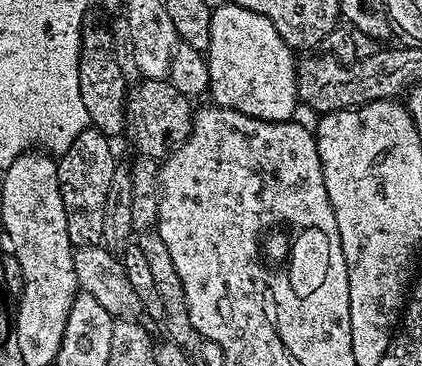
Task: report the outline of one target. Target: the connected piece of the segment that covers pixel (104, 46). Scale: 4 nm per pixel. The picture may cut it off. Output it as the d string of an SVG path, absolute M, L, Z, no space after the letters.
M86 25L81 31L81 55L79 56L79 96L83 96L83 108L87 108L87 116L92 129L100 130L106 136L121 134L125 129L125 99L127 83L122 69L115 61L114 45L104 25Z

